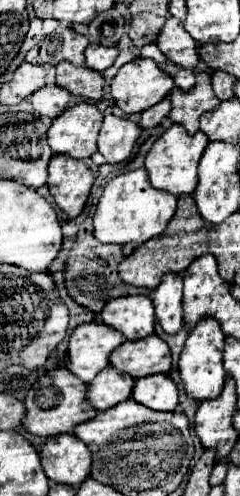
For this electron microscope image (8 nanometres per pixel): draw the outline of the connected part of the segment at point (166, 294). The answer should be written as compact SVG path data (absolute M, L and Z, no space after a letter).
M167 272L153 294L157 322L167 334L175 334L185 326L183 306L181 306L181 276L177 272Z

